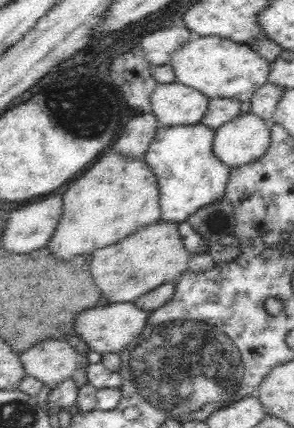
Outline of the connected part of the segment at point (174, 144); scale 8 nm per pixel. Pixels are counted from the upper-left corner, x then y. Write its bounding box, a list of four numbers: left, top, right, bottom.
[144,124,229,222]

